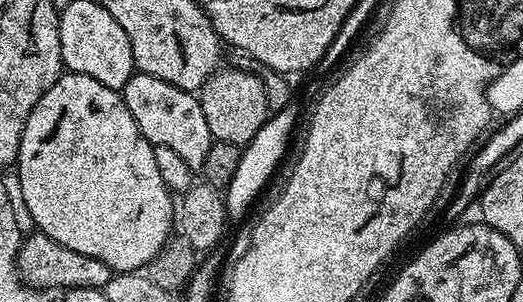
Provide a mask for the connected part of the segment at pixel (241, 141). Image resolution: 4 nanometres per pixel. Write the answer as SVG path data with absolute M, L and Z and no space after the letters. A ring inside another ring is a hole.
M218 69L216 74L212 74L199 91L203 116L207 116L207 128L211 128L211 136L216 141L244 148L269 119L271 111L267 92L263 92L263 84L256 73L225 69Z

